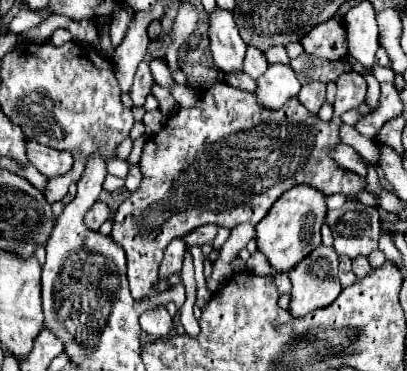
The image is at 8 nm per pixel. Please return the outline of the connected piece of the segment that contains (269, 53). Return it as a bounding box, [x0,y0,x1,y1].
[264,46,290,64]

